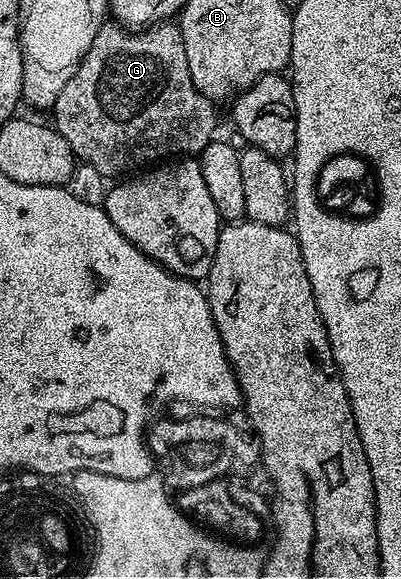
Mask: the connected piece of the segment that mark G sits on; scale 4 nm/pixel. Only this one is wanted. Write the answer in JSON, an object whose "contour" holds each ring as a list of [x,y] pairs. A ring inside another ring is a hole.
{"contour":[[[109,20],[106,21],[105,25],[99,28],[95,40],[91,40],[91,48],[87,48],[87,56],[83,56],[79,68],[75,68],[75,76],[71,76],[71,80],[67,80],[63,92],[59,92],[59,100],[55,100],[51,111],[51,117],[53,117],[51,122],[55,129],[62,134],[63,139],[67,140],[67,144],[70,145],[76,157],[80,159],[84,165],[96,168],[99,173],[106,176],[112,176],[112,174],[125,176],[130,172],[136,171],[138,168],[144,167],[146,164],[153,164],[158,160],[168,159],[170,156],[200,155],[201,150],[207,148],[207,144],[214,141],[216,135],[213,133],[217,130],[217,114],[213,110],[216,110],[214,103],[210,102],[204,94],[199,93],[191,80],[191,68],[187,68],[187,52],[183,48],[183,36],[181,35],[180,25],[166,20],[151,26],[146,26],[144,30],[134,32],[118,24],[116,21]]]}

